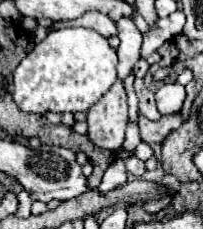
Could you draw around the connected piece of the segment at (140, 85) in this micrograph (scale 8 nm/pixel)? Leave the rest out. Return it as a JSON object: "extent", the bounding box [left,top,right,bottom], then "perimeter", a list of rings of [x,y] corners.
{"extent":[134,78,162,120],"perimeter":[[[136,78],[136,82],[134,82],[134,90],[136,90],[138,100],[140,100],[140,112],[142,112],[148,120],[160,120],[160,116],[162,116],[162,114],[160,114],[160,112],[158,112],[158,108],[156,108],[154,92],[146,88],[144,80]]]}

